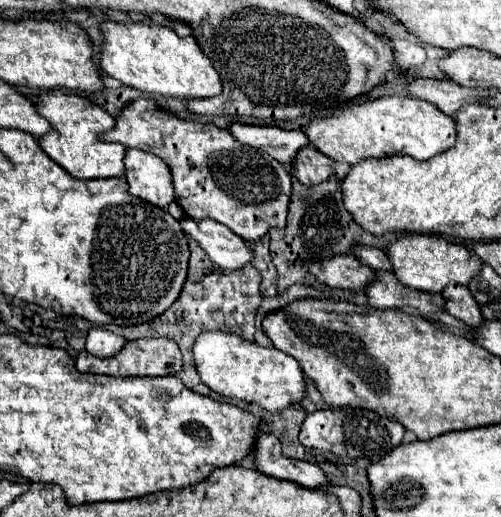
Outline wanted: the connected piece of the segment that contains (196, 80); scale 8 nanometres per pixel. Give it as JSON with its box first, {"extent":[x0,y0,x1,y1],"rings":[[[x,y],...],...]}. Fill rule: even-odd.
{"extent":[100,24,222,98],"rings":[[[102,24],[104,50],[100,66],[112,78],[126,86],[148,94],[174,96],[174,98],[212,98],[222,92],[222,82],[212,62],[192,36],[180,38],[174,30],[166,26],[146,26],[146,24]]]}

